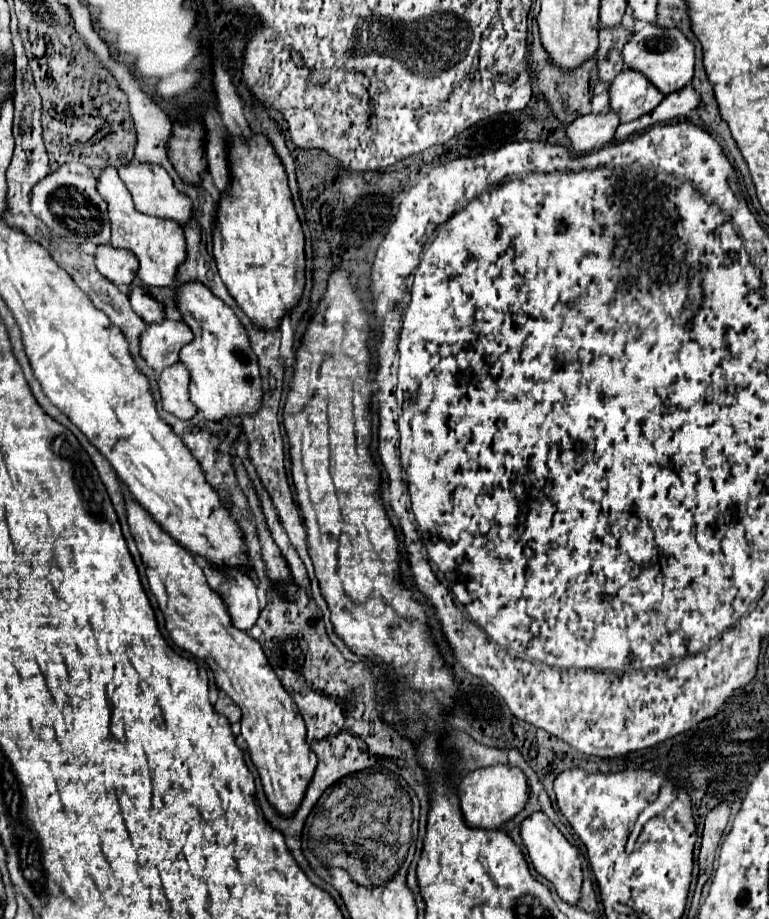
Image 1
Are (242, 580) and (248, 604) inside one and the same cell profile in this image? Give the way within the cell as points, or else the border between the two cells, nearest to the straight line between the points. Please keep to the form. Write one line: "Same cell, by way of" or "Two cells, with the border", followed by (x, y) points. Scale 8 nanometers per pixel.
Same cell, by way of (247, 596)

